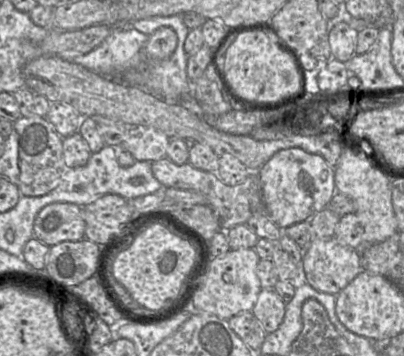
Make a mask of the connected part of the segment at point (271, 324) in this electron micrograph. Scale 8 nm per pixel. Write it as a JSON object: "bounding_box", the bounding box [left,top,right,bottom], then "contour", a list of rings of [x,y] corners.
{"bounding_box":[252,288,286,333],"contour":[[[262,288],[252,309],[266,333],[272,333],[282,323],[285,316],[286,303],[274,289]]]}

